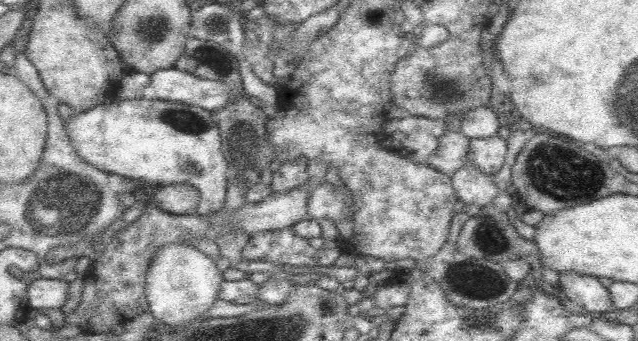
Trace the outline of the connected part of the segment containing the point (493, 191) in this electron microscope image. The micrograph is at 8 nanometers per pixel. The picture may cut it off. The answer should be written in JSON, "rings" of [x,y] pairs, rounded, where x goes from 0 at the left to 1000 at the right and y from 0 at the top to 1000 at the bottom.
{"rings":[[[732,469],[712,501],[707,519],[708,548],[718,584],[729,598],[746,598],[752,607],[768,598],[781,572],[781,551],[773,534],[773,513],[759,507],[740,469]]]}

